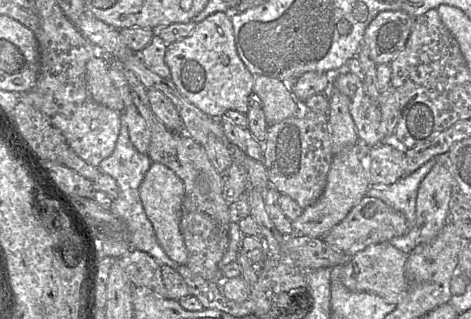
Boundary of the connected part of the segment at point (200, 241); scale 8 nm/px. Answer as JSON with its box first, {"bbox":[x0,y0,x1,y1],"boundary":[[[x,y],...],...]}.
{"bbox":[120,65,230,285],"boundary":[[[120,65],[120,67],[129,86],[131,102],[145,119],[150,131],[148,155],[151,161],[170,168],[184,185],[180,230],[188,252],[186,266],[204,279],[221,285],[224,279],[219,262],[230,242],[229,205],[222,194],[222,176],[212,165],[203,146],[186,132],[172,132],[163,125],[151,109],[147,88],[133,71],[124,65]]]}

